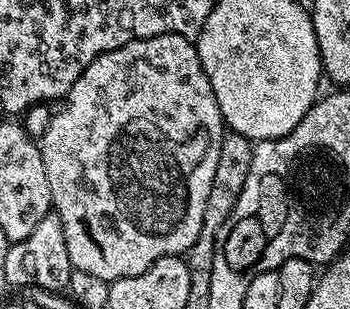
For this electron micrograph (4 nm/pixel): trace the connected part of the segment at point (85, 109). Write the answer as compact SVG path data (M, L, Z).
M156 35L150 39L136 39L114 51L103 53L71 85L69 94L60 104L61 112L54 114L49 120L47 129L39 136L39 146L43 157L43 169L47 169L47 185L51 189L52 210L63 221L63 237L67 237L67 253L71 257L74 268L83 273L91 273L91 277L115 280L123 277L135 277L155 261L172 255L184 256L195 245L199 237L199 229L203 229L203 209L207 209L207 193L211 193L211 181L215 177L215 165L219 165L219 145L227 134L225 120L215 101L215 93L211 89L211 81L207 81L207 73L199 61L199 53L194 40L185 39L181 35Z

